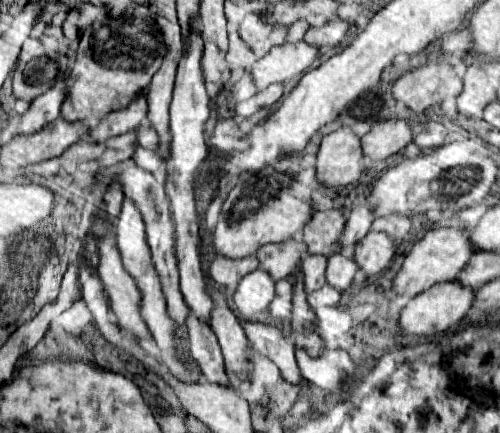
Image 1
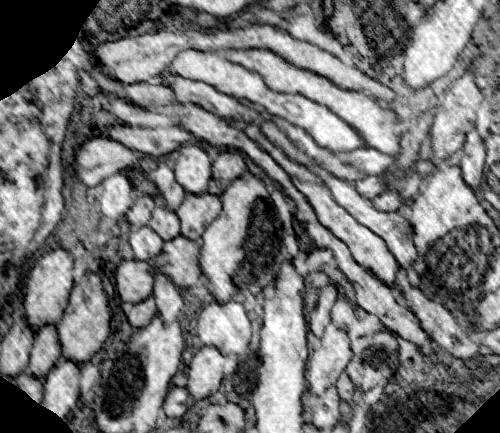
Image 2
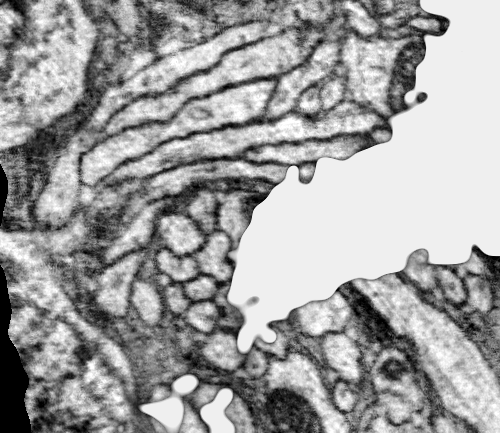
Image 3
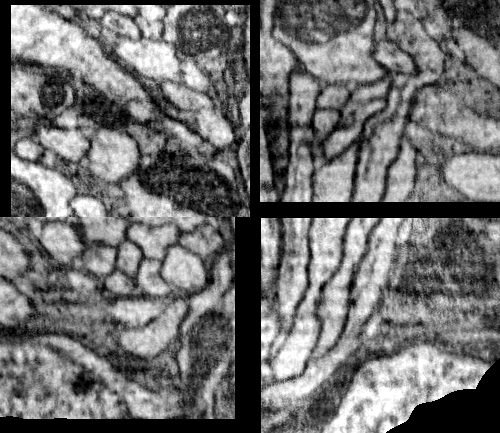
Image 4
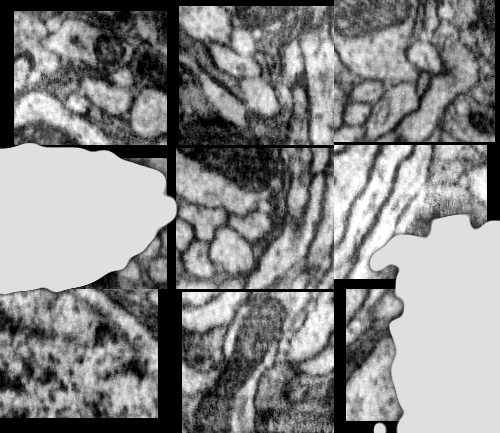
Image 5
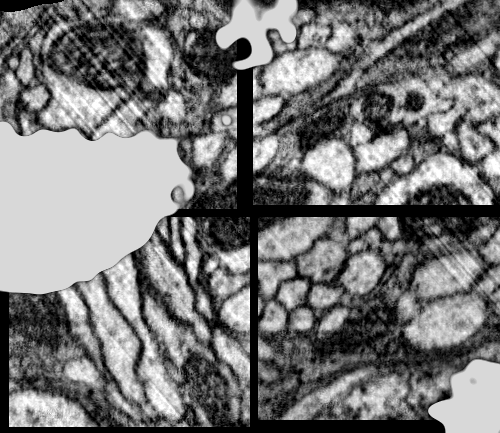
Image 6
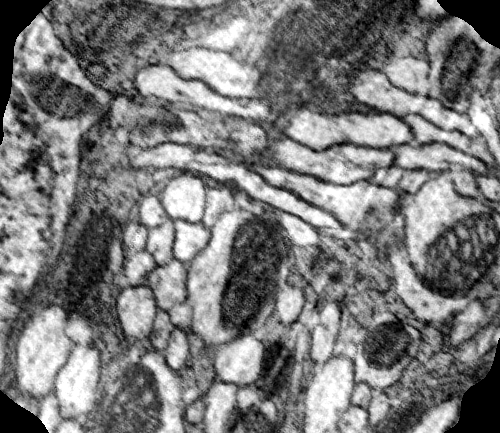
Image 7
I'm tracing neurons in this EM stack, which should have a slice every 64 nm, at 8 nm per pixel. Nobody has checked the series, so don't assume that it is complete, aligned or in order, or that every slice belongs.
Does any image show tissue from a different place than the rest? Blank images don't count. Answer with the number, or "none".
none

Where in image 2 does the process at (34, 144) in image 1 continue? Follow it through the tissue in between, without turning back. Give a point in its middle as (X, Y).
(457, 107)

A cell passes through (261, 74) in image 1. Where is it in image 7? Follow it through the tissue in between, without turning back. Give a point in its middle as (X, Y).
(326, 397)

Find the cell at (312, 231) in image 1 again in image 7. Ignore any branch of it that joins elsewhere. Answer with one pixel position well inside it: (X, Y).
(167, 282)

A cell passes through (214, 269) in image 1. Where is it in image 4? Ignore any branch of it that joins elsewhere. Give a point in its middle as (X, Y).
(206, 242)

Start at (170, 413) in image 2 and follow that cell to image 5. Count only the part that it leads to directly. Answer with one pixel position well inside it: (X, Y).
(76, 103)

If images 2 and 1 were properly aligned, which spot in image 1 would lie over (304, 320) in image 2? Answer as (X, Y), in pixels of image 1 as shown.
(283, 104)

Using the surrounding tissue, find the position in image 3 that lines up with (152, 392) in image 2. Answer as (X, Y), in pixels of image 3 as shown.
(320, 405)

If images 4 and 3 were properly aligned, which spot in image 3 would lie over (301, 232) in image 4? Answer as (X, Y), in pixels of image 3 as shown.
(221, 138)

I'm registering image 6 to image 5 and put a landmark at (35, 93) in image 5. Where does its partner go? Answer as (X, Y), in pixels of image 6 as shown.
(447, 158)

